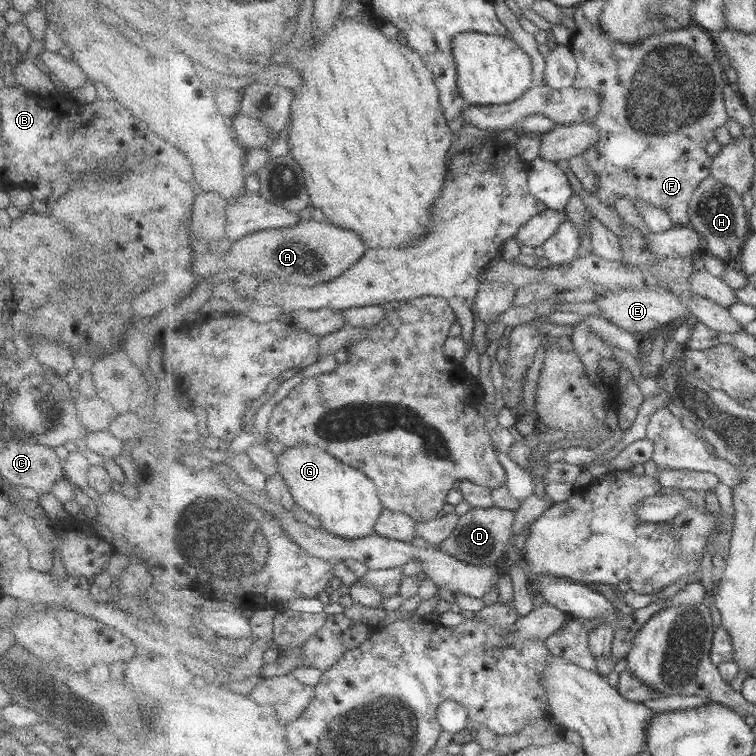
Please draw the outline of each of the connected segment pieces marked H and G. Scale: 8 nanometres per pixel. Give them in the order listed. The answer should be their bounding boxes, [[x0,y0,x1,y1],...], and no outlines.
[[689,176,751,265],[278,444,385,539]]

